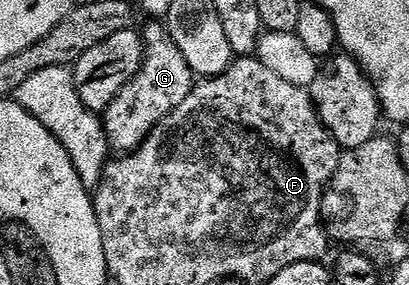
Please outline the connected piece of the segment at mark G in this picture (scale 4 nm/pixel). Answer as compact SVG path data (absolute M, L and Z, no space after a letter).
M148 21L142 27L144 37L144 61L140 72L129 81L118 97L102 113L104 131L108 134L108 146L113 152L137 151L165 117L174 113L192 91L194 74L187 64L182 50L174 43L167 26L160 21Z

